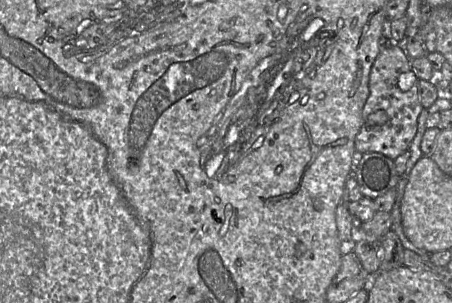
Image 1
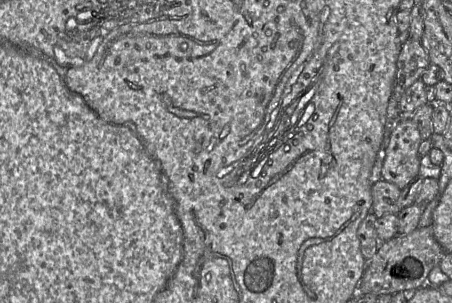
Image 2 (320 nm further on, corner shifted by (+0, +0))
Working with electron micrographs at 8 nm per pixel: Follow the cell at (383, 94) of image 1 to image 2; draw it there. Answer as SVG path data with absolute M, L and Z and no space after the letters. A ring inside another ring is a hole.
M402 116L390 133L388 145L383 150L382 179L401 190L419 177L420 156L418 148L422 138L412 116Z

